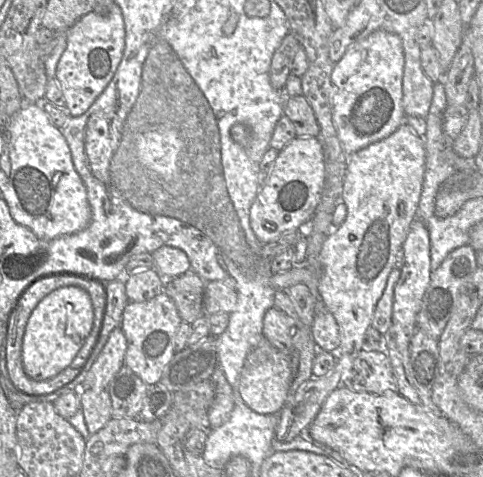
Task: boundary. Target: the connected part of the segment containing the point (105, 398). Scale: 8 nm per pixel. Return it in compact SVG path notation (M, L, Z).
M80 390L81 410L90 434L103 428L113 417L112 402L107 390Z

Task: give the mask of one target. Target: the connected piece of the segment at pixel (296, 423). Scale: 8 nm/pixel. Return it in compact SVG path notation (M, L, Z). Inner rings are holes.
M407 123L401 125L389 137L381 141L378 141L376 143L370 144L369 146L347 156L343 190L341 196L341 202L344 203L347 208L347 215L345 220L342 222L342 224L338 228L334 228L332 230L332 232L328 235L328 237L325 239L322 245L320 251L320 261L322 263L322 275L318 282L319 296L323 301L327 310L330 311L334 316L334 318L336 319L336 322L339 327L340 344L336 352L337 362L334 368L328 374L322 377L310 378L309 380L302 383L293 395L288 396L285 405L278 413L278 423L275 429L276 440L280 442L288 442L291 441L296 436L298 436L303 430L307 430L307 428L310 426L310 424L313 422L313 420L321 410L321 407L323 406L329 394L339 386L344 386L343 380L346 374L351 370L355 358L357 357L358 353L363 349L363 343L365 341L366 331L372 323L375 306L378 300L380 299L381 295L383 294L383 291L387 284L388 276L395 266L395 259L396 259L397 252L403 247L403 243L405 242L408 236L410 226L416 218L416 212L417 212L418 203L420 200L422 186L423 186L425 163L426 163L425 139L424 137L415 134L410 129Z

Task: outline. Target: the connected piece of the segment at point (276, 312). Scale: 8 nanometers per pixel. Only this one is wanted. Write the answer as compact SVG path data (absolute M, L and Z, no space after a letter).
M273 306L265 313L263 336L274 347L288 354L295 334L296 322L284 311Z

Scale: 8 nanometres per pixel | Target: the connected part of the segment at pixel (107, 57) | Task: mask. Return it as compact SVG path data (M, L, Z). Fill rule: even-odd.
M112 4L103 12L90 12L77 20L65 34L66 47L56 67L55 78L74 117L84 114L112 80L123 57L125 24L120 7Z

